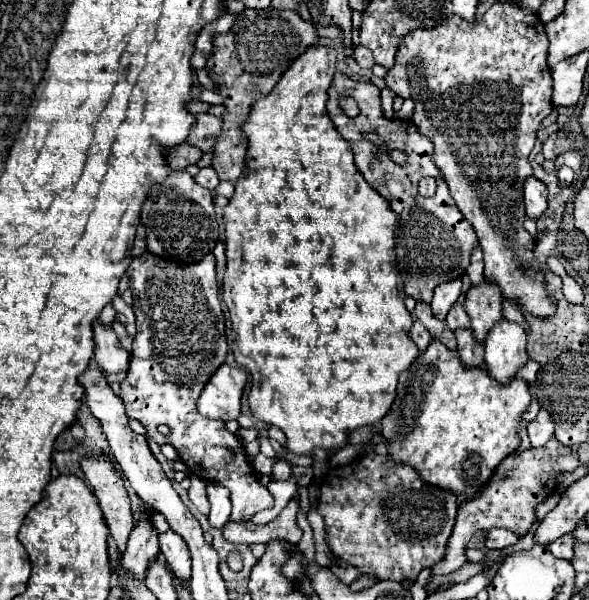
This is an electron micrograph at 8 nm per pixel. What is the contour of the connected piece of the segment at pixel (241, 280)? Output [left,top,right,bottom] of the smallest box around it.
[223,47,419,455]

